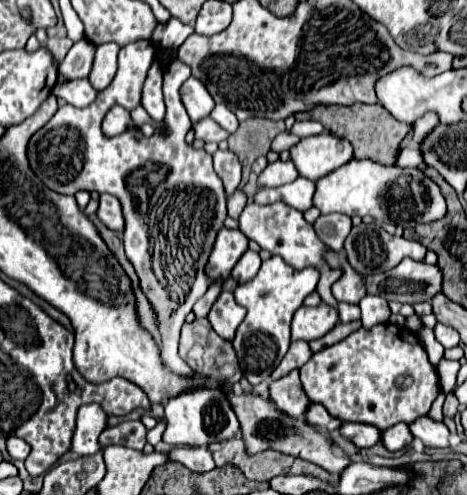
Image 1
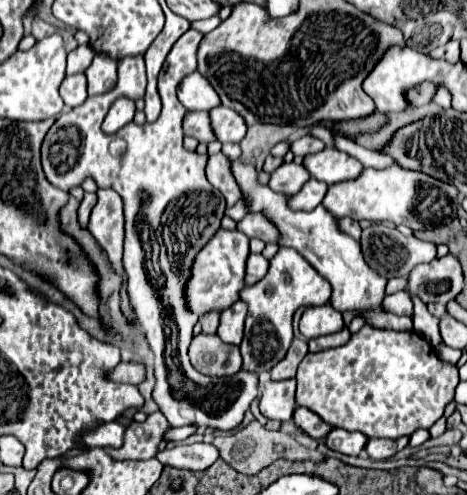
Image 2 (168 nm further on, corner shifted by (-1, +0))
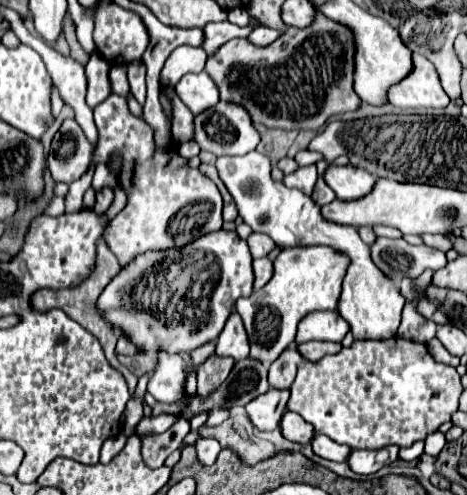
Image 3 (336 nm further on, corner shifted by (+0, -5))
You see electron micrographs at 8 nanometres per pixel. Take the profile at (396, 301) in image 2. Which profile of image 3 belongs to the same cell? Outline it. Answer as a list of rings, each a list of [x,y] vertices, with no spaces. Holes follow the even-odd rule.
[[[405,303],[401,327],[399,327],[399,335],[403,339],[429,343],[435,337],[435,329],[437,329],[437,325],[429,319],[423,319],[423,315],[419,315],[419,311],[415,311],[413,303]]]

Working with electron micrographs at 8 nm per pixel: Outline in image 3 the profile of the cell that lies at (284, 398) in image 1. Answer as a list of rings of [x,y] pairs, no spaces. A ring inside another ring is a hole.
[[[269,389],[267,393],[259,395],[251,403],[247,403],[247,413],[251,417],[251,423],[259,431],[273,431],[279,427],[279,419],[287,411],[289,401],[289,389]]]

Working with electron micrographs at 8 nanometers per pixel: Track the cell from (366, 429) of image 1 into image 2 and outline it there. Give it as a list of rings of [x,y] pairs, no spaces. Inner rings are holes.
[[[330,430],[326,436],[326,446],[334,452],[340,454],[348,454],[348,456],[358,456],[364,450],[364,444],[368,442],[368,438],[364,438],[364,434],[356,434],[356,432],[348,432],[348,430]]]

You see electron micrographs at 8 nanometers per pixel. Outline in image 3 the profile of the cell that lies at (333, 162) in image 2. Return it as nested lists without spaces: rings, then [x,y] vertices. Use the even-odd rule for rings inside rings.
[[[329,165],[327,171],[323,173],[323,179],[335,191],[337,199],[343,199],[343,201],[351,201],[367,195],[377,181],[371,173],[351,165],[343,165],[343,167]]]

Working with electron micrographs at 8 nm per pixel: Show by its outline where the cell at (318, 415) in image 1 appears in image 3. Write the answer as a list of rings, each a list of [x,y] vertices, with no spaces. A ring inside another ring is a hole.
[[[285,411],[281,419],[281,431],[289,441],[295,443],[311,443],[311,439],[315,437],[315,429],[311,427],[311,423],[303,423],[303,419],[299,419],[299,415],[291,411]]]

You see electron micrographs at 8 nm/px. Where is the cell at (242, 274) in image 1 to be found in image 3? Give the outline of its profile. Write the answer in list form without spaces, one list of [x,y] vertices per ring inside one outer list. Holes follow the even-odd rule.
[[[267,257],[255,259],[253,261],[253,273],[255,273],[255,283],[253,283],[253,291],[259,291],[273,275],[273,263]]]

